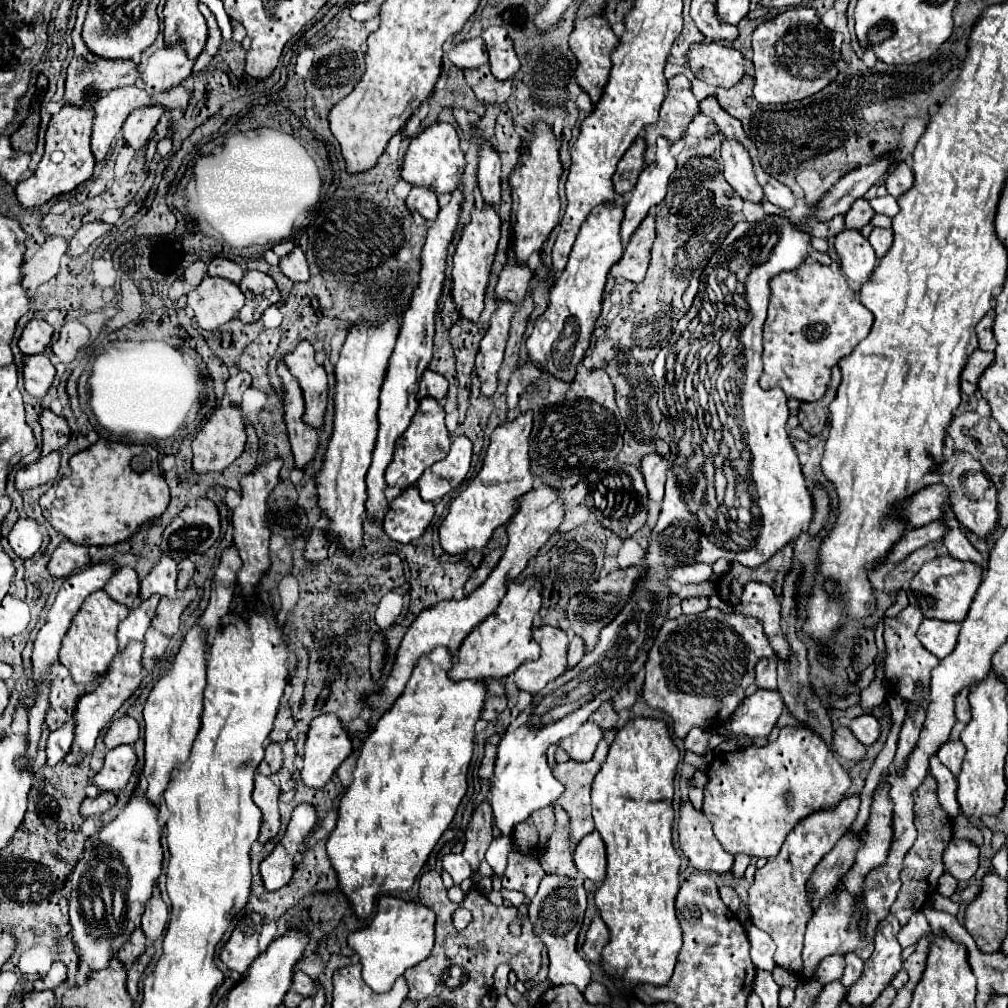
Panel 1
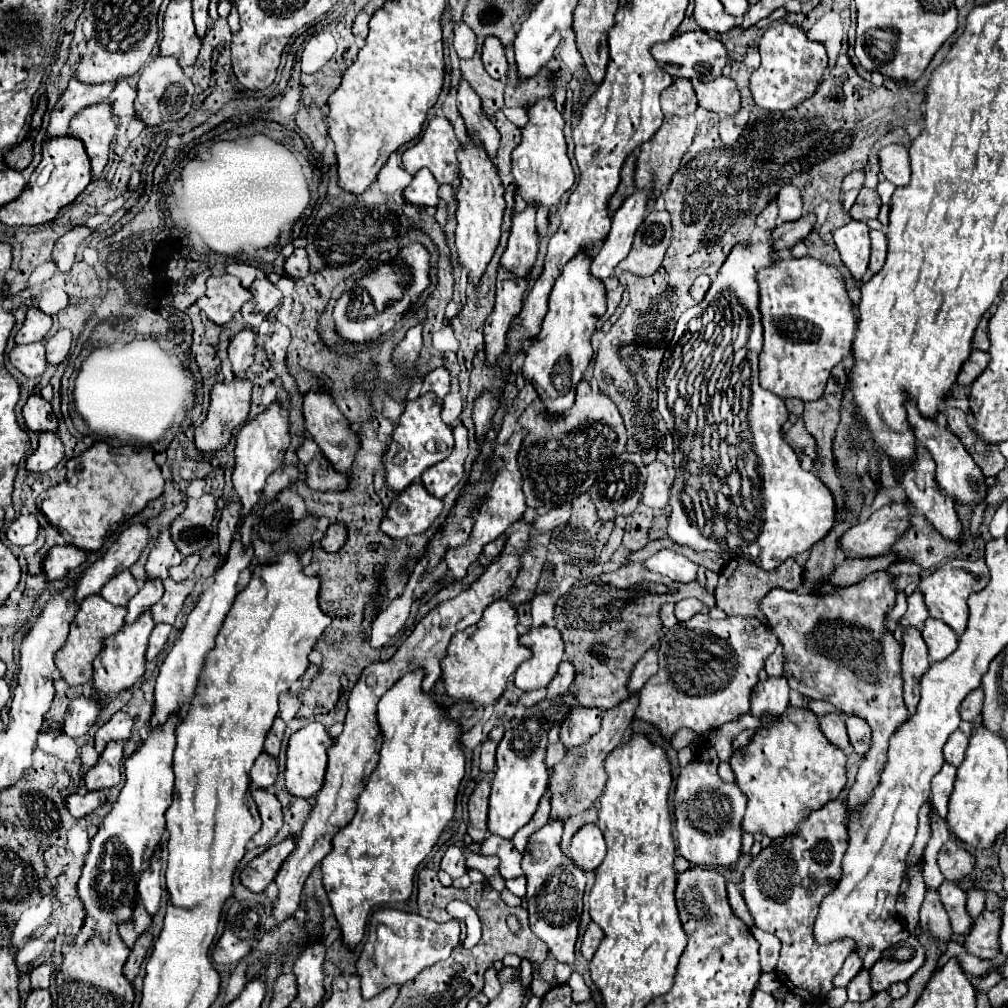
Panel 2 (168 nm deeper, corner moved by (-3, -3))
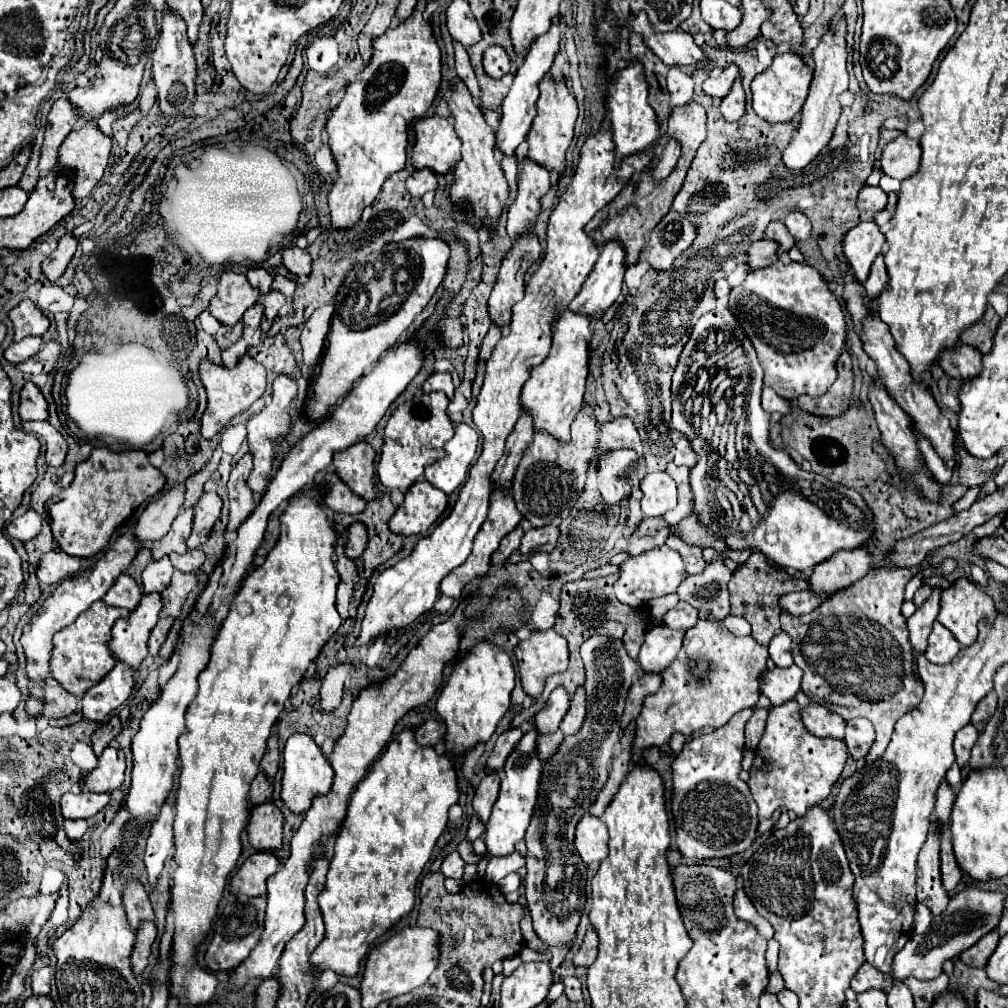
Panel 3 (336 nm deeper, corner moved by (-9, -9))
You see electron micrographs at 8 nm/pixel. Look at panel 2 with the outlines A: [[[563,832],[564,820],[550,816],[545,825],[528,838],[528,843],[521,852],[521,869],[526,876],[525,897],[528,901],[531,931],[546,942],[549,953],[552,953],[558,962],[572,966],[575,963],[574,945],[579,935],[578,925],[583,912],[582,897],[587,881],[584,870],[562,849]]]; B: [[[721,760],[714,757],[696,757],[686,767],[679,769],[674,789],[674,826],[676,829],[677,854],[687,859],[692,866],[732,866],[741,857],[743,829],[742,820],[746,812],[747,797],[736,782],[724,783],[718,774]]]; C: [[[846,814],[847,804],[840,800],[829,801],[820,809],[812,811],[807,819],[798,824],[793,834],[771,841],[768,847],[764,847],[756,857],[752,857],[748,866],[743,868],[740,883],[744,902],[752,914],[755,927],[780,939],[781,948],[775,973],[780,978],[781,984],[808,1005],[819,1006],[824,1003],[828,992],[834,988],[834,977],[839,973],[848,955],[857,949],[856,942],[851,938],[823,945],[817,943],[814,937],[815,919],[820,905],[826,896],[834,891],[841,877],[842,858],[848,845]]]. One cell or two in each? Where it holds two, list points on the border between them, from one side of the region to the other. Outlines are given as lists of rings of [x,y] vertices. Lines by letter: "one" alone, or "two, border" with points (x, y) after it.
A: one
B: one
C: one

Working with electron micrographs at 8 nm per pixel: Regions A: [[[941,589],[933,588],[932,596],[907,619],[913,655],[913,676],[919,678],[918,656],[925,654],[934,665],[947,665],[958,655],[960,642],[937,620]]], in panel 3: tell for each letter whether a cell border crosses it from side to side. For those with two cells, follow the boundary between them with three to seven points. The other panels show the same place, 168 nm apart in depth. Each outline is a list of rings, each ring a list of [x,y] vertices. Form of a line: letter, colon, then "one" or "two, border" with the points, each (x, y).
A: two, border (937, 620), (932, 625), (932, 630), (927, 637), (925, 653)

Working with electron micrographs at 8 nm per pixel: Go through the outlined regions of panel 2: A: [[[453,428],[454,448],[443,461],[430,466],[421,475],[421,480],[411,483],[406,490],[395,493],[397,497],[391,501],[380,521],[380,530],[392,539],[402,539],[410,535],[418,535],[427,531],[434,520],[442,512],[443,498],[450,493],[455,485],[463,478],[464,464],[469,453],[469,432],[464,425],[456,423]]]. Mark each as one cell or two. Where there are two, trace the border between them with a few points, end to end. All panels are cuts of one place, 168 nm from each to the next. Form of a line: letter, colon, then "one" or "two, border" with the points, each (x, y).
A: two, border (421, 480), (420, 482), (432, 494), (441, 499)

